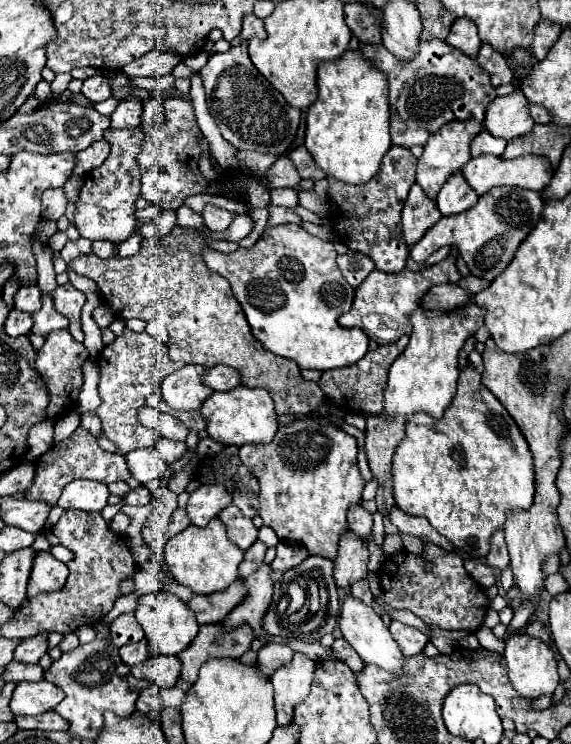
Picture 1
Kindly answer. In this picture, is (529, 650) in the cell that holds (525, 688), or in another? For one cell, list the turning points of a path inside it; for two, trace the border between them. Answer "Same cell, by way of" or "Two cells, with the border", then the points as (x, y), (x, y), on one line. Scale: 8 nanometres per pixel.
Same cell, by way of (528, 684)

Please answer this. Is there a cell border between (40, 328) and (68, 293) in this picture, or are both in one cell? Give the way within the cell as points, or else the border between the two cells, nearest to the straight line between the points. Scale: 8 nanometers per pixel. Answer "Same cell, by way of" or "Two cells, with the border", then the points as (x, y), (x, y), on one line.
Two cells, with the border (52, 294), (55, 309), (70, 321), (68, 329)

